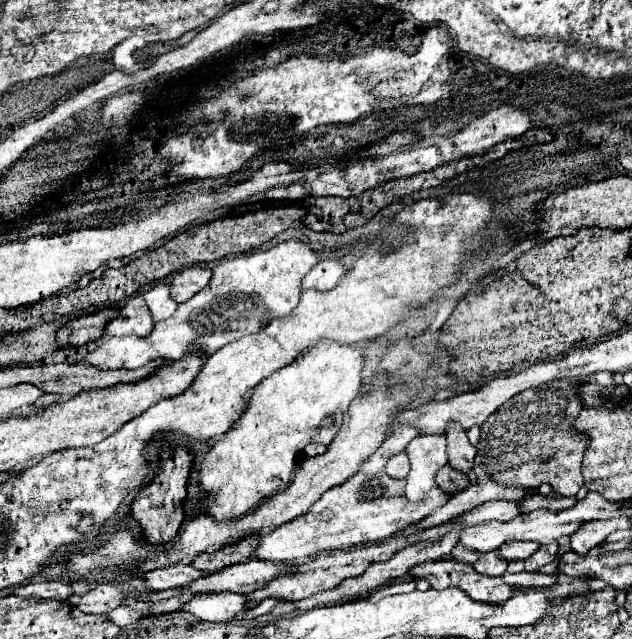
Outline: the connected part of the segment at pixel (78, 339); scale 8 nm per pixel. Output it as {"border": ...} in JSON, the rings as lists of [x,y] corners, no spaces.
{"border":[[[105,307],[105,309],[97,309],[89,315],[69,319],[57,331],[57,345],[61,349],[67,349],[67,347],[81,347],[81,345],[87,345],[91,341],[97,341],[105,331],[107,321],[111,317],[115,317],[115,313],[119,313],[119,309]]]}

